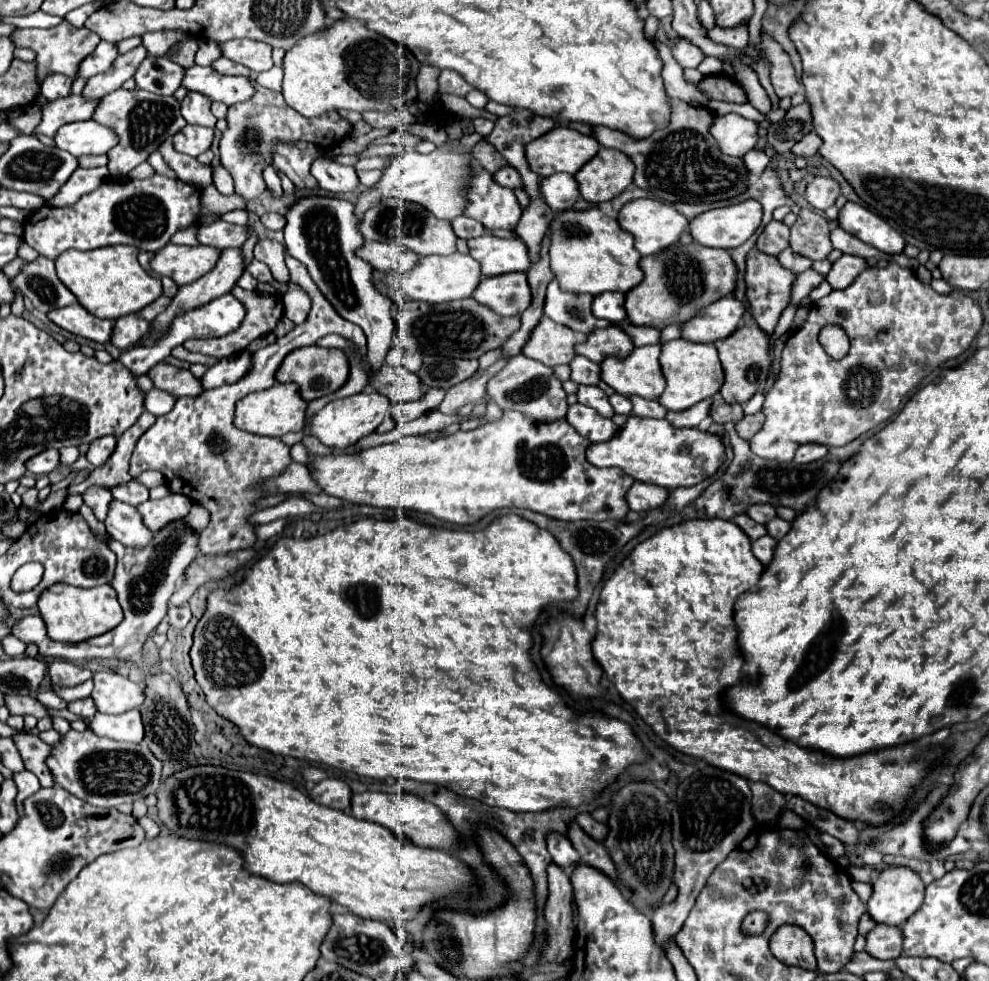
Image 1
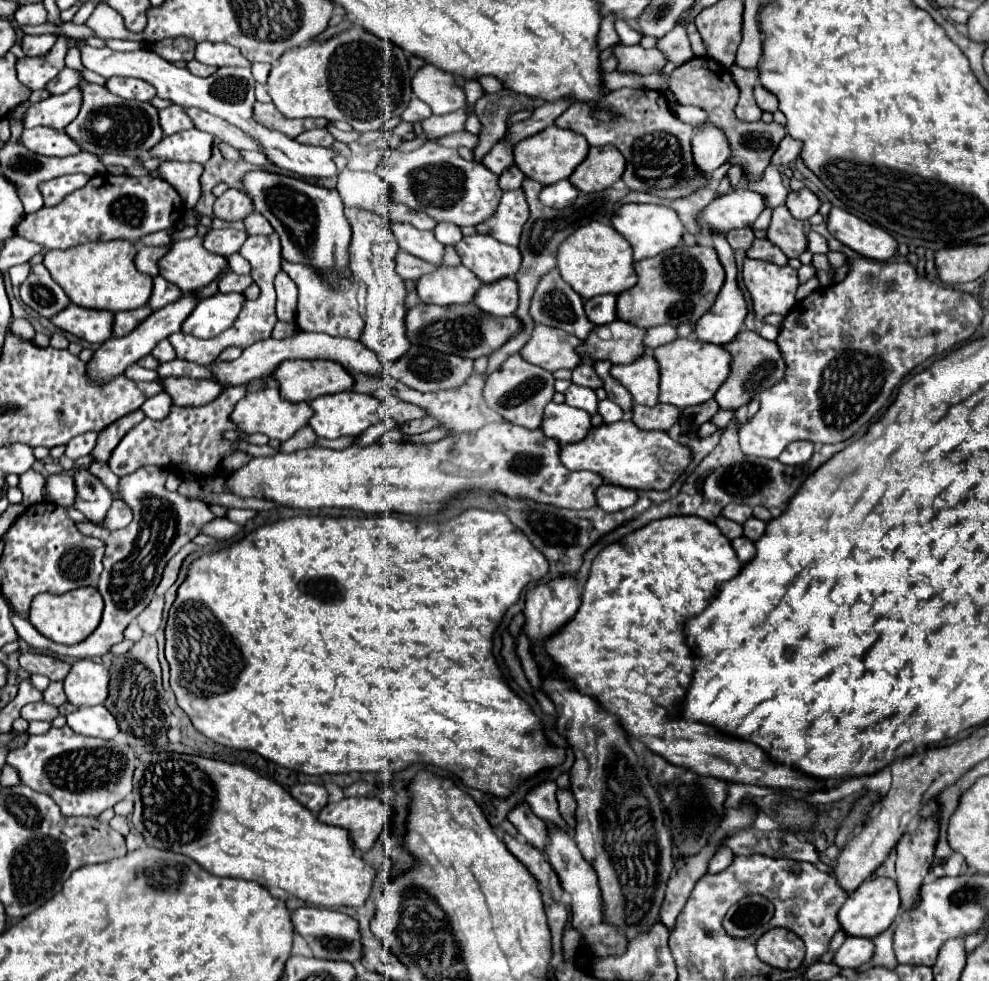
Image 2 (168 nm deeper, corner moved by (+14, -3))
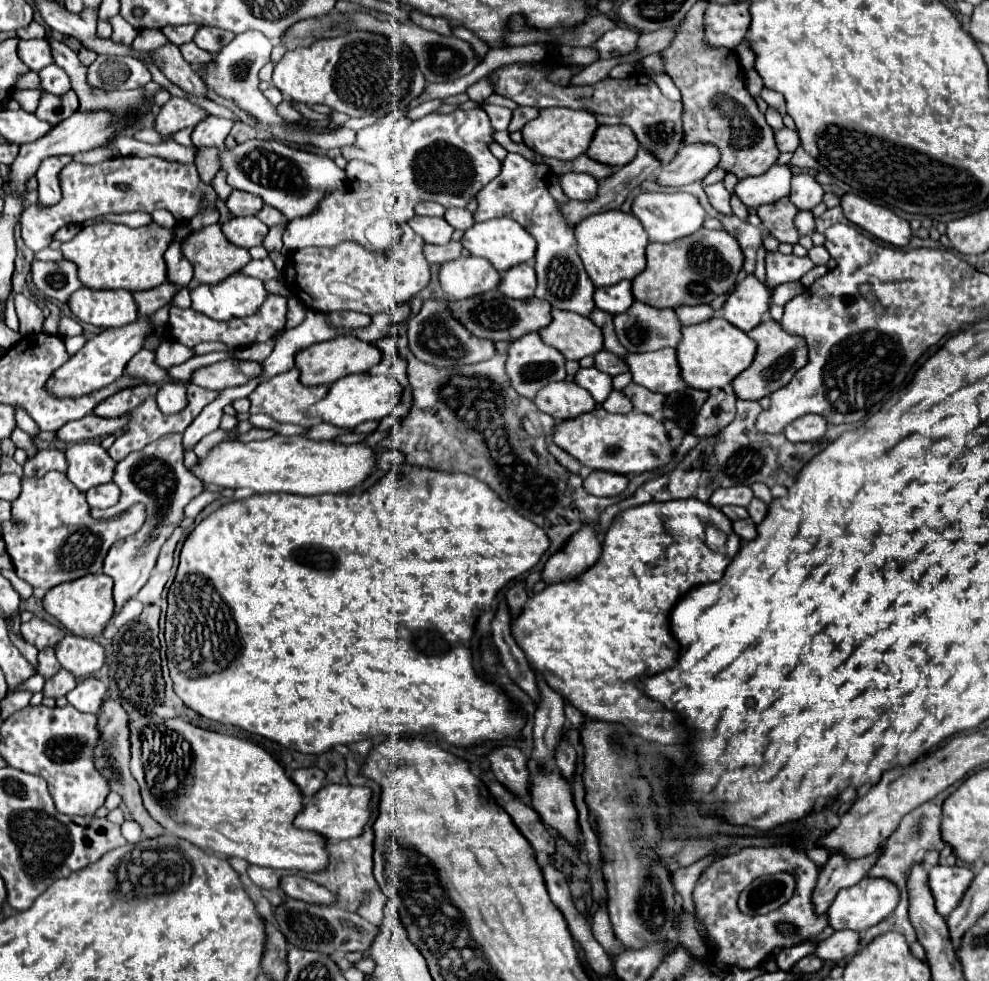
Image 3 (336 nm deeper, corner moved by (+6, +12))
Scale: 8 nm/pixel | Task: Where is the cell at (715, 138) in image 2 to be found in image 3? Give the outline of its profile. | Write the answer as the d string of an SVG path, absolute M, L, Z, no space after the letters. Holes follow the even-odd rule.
M691 143L685 145L677 157L663 167L663 173L657 177L661 185L681 187L693 181L701 181L711 169L717 167L721 155L717 145L709 143Z

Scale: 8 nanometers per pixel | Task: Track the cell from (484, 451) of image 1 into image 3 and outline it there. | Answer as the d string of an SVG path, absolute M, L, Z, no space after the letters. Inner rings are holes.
M273 435L265 441L251 443L219 443L207 459L193 469L193 475L205 483L229 489L249 487L257 493L295 493L295 495L323 495L349 493L359 487L377 469L377 453L367 443L343 445L337 441L315 441L303 435Z

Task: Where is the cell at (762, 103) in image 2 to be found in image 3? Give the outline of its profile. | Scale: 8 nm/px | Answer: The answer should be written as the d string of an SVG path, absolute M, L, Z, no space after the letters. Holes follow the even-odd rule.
M763 89L763 91L761 91L761 97L767 101L769 107L775 107L781 115L785 115L785 99L781 97L781 93L771 91L771 89Z

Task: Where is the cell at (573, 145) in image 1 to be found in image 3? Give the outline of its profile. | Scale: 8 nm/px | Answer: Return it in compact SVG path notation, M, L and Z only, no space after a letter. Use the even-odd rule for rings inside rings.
M543 109L539 113L537 119L529 121L521 133L523 133L523 141L529 149L533 149L535 153L543 155L543 157L551 157L551 159L559 159L559 161L573 161L579 155L583 155L595 135L597 129L597 119L593 117L593 113L585 111L585 109Z

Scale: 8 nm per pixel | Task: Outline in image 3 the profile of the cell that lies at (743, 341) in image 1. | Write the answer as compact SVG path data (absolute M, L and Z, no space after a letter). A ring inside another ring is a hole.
M763 321L757 325L757 329L751 329L747 333L753 341L757 341L757 357L753 359L753 365L745 371L739 373L733 379L733 391L739 399L761 399L775 389L783 387L791 377L807 363L807 345L801 337L793 337L783 331L783 327L777 321Z

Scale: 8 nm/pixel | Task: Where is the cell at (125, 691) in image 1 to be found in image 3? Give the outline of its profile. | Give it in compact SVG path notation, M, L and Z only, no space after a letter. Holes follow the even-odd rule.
M65 635L63 641L55 647L55 655L63 669L73 673L77 679L91 677L105 663L105 649L93 639Z

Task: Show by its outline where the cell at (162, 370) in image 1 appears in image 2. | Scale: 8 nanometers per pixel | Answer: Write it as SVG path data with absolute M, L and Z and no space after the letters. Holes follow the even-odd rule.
M173 378L161 380L165 384L165 392L173 398L177 406L203 406L215 400L223 390L225 384L217 384L217 380L193 380L193 378Z

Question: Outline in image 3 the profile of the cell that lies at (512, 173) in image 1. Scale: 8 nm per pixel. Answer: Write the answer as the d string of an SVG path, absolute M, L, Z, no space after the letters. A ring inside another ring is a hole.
M517 107L517 109L513 111L513 119L511 119L507 131L511 131L511 133L513 133L513 131L521 131L523 125L529 123L531 119L535 119L537 115L539 115L539 109L533 109L533 107Z

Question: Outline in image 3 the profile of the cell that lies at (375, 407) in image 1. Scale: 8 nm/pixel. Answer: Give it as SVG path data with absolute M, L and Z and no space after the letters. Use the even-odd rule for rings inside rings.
M349 375L343 377L339 381L335 381L327 395L321 399L321 403L315 405L315 413L331 425L337 427L357 427L363 421L371 421L371 419L383 419L391 413L391 409L399 403L403 393L403 387L387 375Z

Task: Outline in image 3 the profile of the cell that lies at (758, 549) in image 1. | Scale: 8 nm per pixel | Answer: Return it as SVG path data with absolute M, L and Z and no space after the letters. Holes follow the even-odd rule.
M741 519L741 521L735 521L733 523L733 529L735 533L747 543L747 541L753 541L753 537L757 537L757 527L751 519Z

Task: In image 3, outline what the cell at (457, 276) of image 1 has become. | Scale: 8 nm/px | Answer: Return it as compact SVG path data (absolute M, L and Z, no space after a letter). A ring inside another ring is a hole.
M459 257L443 263L439 269L439 281L447 297L463 299L473 297L497 287L501 275L493 269L487 259L481 257Z

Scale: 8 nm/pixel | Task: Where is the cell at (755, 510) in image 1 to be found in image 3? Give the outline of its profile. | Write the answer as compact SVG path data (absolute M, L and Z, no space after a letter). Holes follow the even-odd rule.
M735 485L735 487L729 487L729 489L717 489L711 495L709 503L713 507L723 507L723 505L747 507L751 499L753 499L753 491L747 485Z

